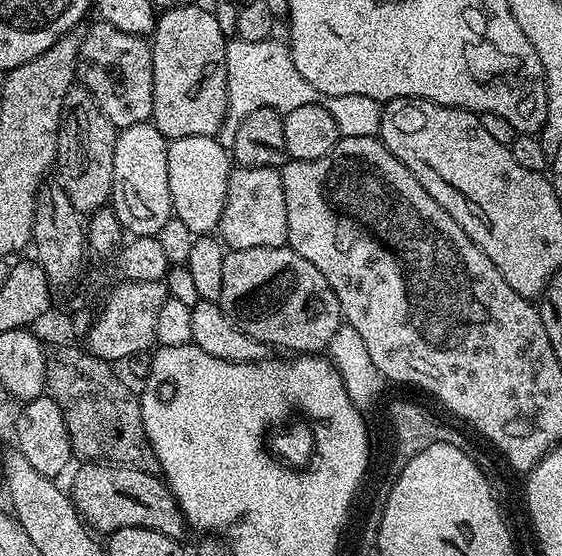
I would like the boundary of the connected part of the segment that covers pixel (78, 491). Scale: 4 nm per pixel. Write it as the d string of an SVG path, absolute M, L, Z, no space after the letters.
M83 463L78 467L69 496L75 510L96 534L110 535L118 529L152 529L167 537L182 538L183 514L162 476L113 464Z

